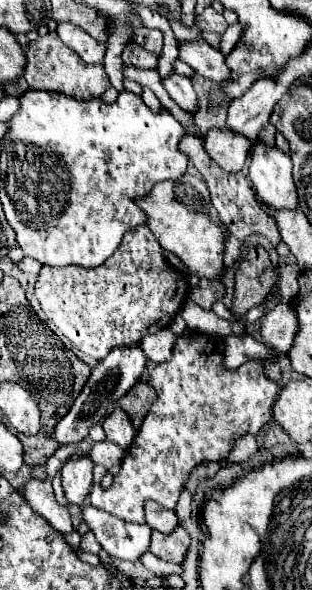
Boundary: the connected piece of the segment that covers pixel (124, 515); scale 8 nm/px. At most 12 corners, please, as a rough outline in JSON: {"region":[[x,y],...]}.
{"region":[[179,337],[105,493],[143,523],[173,509],[197,463],[273,419],[279,385],[257,361],[221,367],[221,339]]}

